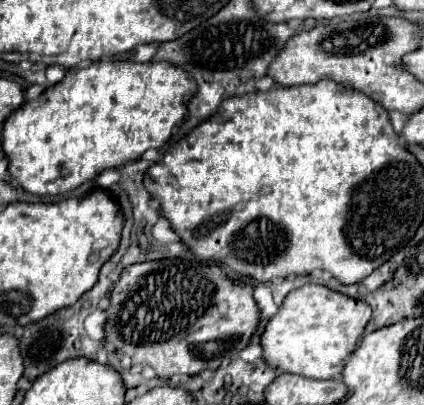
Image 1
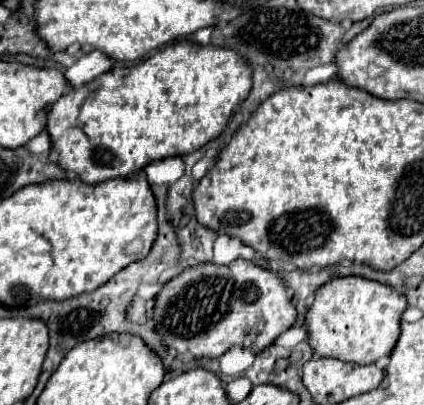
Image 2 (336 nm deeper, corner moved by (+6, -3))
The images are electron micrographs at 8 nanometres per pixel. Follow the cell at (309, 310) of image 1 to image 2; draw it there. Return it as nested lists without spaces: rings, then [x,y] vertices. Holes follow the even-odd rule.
[[[350,275],[342,279],[332,279],[316,291],[316,299],[306,315],[306,329],[310,333],[310,345],[318,355],[330,355],[336,359],[346,359],[352,363],[376,363],[380,357],[388,357],[394,343],[400,337],[400,317],[406,311],[406,295],[390,285]]]

